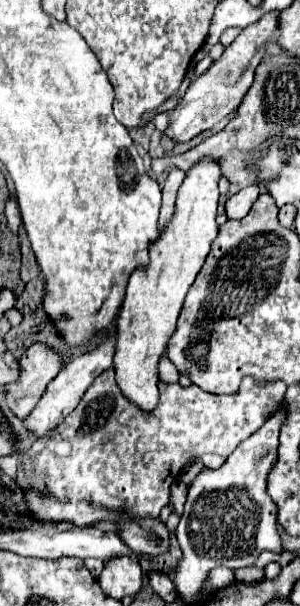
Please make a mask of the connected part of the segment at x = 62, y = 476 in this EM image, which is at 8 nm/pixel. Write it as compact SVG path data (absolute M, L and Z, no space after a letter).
M108 368L92 382L78 408L64 420L64 424L60 424L52 434L38 438L32 448L22 454L16 484L26 492L26 512L30 512L36 522L70 522L78 528L104 522L110 512L124 512L132 520L146 516L158 518L160 510L168 504L170 486L178 480L186 460L200 458L202 454L218 454L226 458L272 416L284 394L284 382L256 384L252 378L244 378L240 392L232 396L214 396L198 390L198 386L182 388L180 384L170 386L160 382L160 402L156 410L152 414L142 414L142 410L130 406L130 402L122 398L114 380L114 370Z

